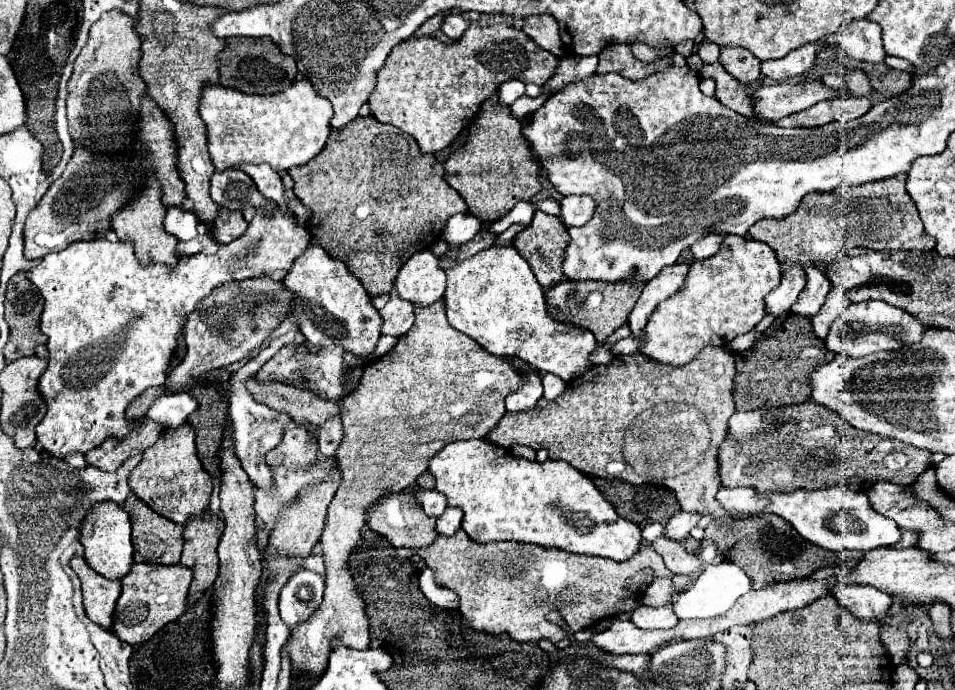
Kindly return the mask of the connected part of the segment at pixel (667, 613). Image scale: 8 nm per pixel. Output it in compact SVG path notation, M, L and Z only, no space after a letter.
M701 570L693 572L693 574L691 574L691 580L689 580L683 588L673 586L671 600L661 608L651 608L651 606L647 605L639 606L639 608L633 612L631 622L644 630L670 629L675 627L679 623L679 618L673 612L673 605L677 602L677 598L679 598L683 592L687 592L687 590L693 586L693 582L699 578L699 574L701 574Z

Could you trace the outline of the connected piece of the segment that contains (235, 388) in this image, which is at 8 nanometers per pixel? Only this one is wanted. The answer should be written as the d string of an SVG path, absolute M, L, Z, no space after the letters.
M287 334L287 336L281 336L273 342L269 342L257 356L249 358L235 374L231 374L231 406L229 406L229 416L231 416L231 434L233 434L233 444L235 444L235 456L239 458L241 462L241 468L247 472L249 480L261 488L271 488L271 470L265 462L265 454L269 450L273 450L277 444L279 444L279 438L283 438L283 430L285 426L291 426L291 416L289 414L277 414L275 410L255 402L251 398L251 394L245 390L245 380L249 376L255 376L259 372L259 368L271 360L285 344L293 342L293 334Z

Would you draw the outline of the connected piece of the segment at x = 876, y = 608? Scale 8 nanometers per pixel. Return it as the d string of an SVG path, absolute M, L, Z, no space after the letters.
M841 582L833 588L833 594L851 614L855 614L855 618L879 624L885 624L885 618L893 604L893 598L889 594L871 586L853 586Z

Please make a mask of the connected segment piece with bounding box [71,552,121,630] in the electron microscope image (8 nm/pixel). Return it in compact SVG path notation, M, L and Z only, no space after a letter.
M81 552L75 554L71 560L71 568L79 574L83 584L83 606L85 612L95 624L103 626L105 630L111 630L113 626L113 612L117 606L117 598L121 594L121 582L119 580L107 580L101 574L97 574L81 556Z

